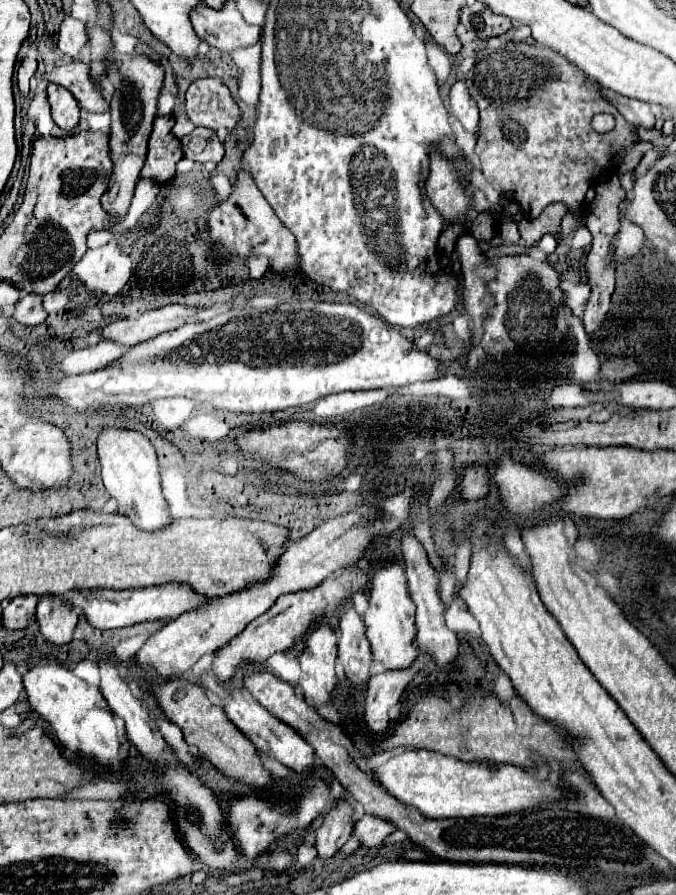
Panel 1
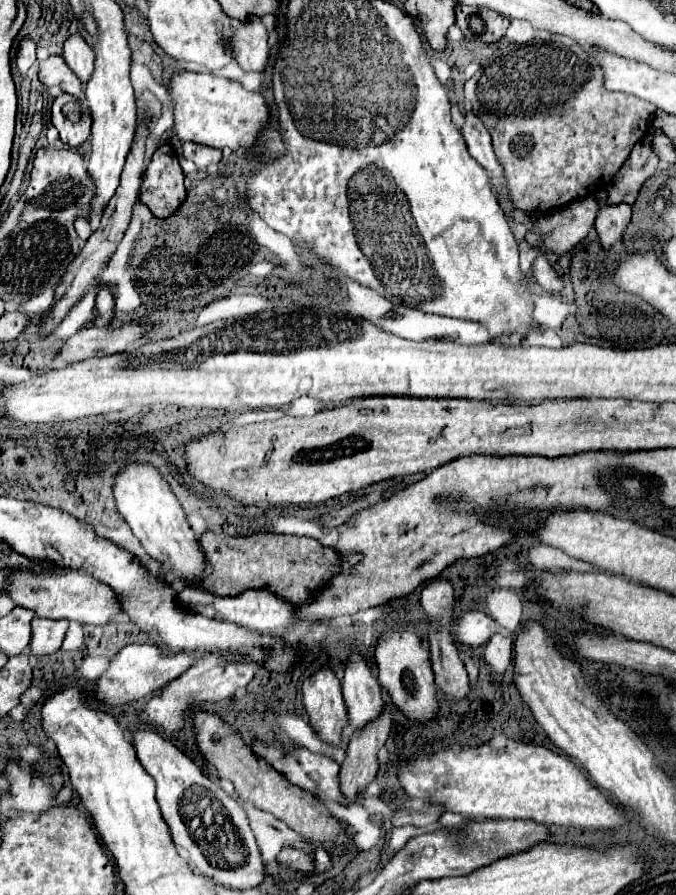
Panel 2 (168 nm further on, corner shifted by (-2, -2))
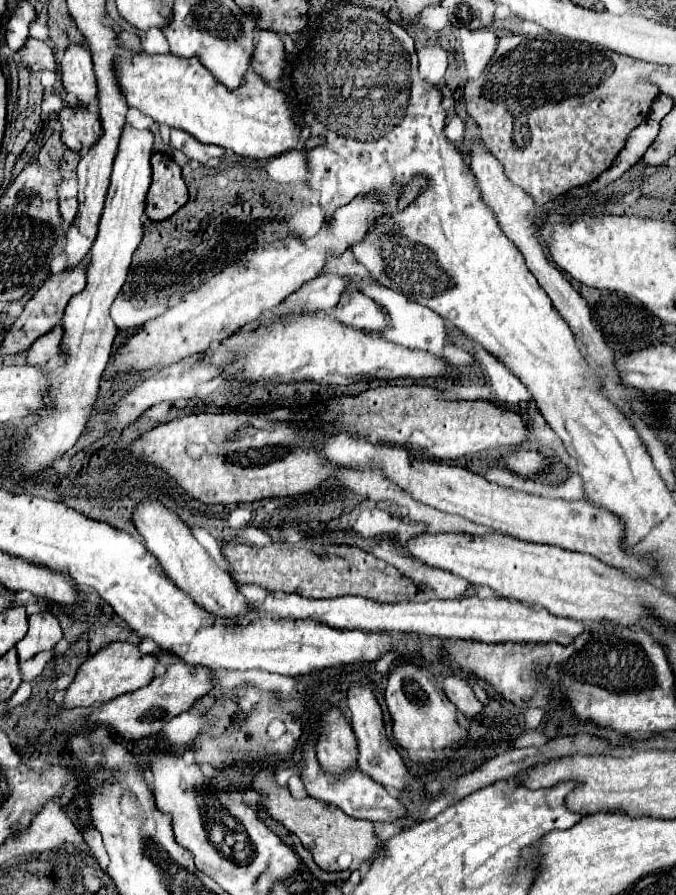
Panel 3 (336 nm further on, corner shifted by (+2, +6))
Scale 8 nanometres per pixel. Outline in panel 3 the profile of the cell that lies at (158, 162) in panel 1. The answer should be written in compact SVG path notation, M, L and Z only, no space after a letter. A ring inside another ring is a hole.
M155 152L151 156L153 182L147 196L145 214L151 220L165 220L187 202L187 186L179 164L167 154Z

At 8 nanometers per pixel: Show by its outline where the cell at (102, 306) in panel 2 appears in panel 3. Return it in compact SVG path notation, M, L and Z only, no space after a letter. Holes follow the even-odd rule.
M129 124L125 126L125 130L121 134L121 142L119 142L119 152L117 152L117 158L115 158L115 164L113 164L111 186L109 186L109 192L107 192L105 210L103 210L103 216L101 216L101 222L99 222L99 234L97 234L95 244L91 248L91 262L87 266L87 286L85 286L85 290L79 296L71 298L71 302L67 304L65 314L63 314L63 330L65 330L65 334L63 334L61 348L67 354L67 368L51 380L51 392L49 392L49 396L45 400L45 408L53 408L59 414L57 416L41 418L39 422L35 422L31 426L31 436L25 442L23 454L19 454L21 456L19 476L41 472L41 470L49 468L63 452L67 452L77 442L79 434L83 432L83 428L85 428L85 424L89 420L89 410L91 410L91 406L97 400L99 382L101 382L101 376L105 372L107 360L111 356L113 340L117 336L117 326L115 326L115 322L109 316L109 308L111 308L115 296L119 294L121 286L125 284L131 258L133 258L135 250L139 248L139 244L143 240L143 222L141 222L141 216L145 214L147 190L151 186L151 164L149 164L149 158L153 154L151 146L153 146L153 134L149 130L135 130Z

